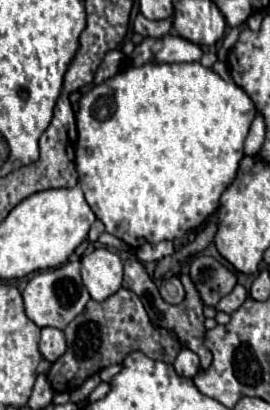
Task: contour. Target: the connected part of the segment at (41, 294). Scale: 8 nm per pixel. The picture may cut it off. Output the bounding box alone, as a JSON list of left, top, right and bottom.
[23,260,91,330]

